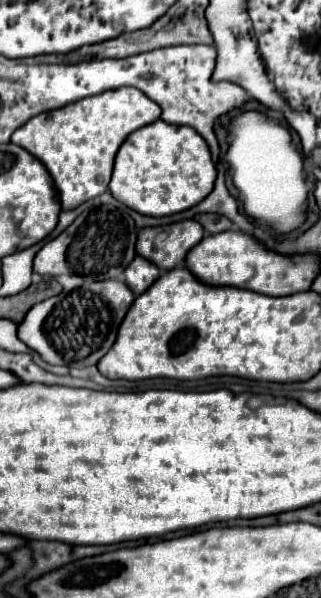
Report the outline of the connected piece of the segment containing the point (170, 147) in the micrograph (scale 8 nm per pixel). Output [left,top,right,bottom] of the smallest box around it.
[109,121,215,217]

